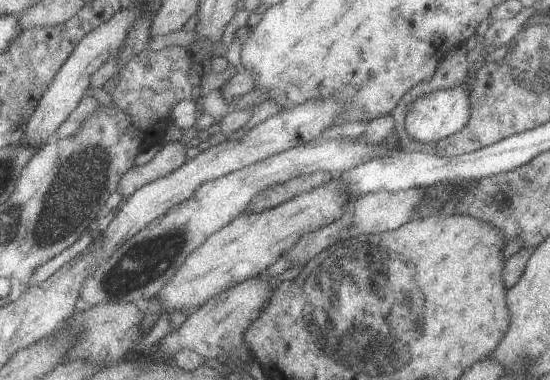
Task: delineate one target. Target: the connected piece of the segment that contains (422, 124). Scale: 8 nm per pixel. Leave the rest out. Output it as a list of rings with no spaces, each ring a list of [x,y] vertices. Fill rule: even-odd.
[[[466,81],[455,88],[428,93],[422,96],[422,99],[416,100],[405,118],[407,135],[420,143],[440,143],[443,139],[462,131],[469,123],[470,116],[469,96],[462,90],[465,86]]]

